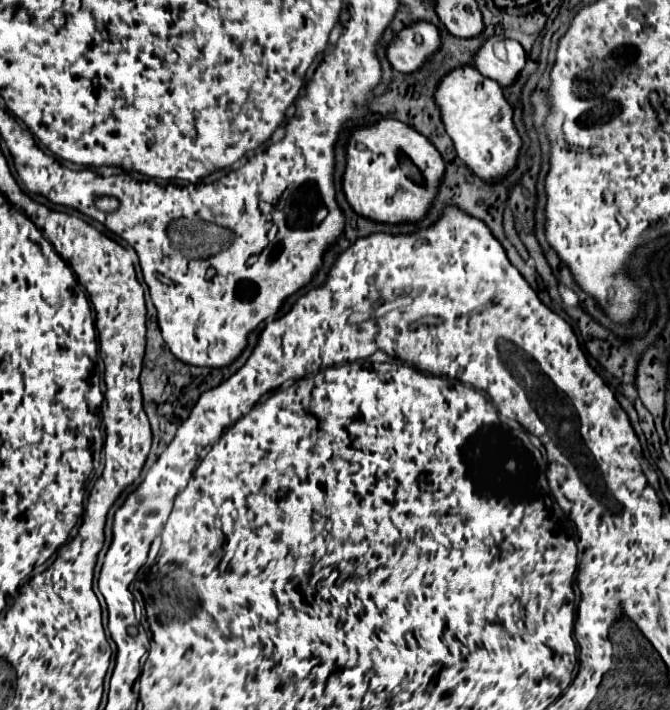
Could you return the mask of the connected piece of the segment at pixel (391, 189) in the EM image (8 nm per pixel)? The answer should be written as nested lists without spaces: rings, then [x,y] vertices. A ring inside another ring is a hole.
[[[381,119],[373,127],[355,129],[351,133],[351,141],[347,147],[347,167],[343,175],[343,191],[347,195],[349,205],[361,217],[367,217],[385,225],[401,225],[401,223],[417,223],[423,221],[429,213],[439,185],[443,181],[445,163],[435,145],[411,129],[409,125],[395,119]],[[399,155],[409,157],[425,177],[425,185],[413,183],[399,169]]]

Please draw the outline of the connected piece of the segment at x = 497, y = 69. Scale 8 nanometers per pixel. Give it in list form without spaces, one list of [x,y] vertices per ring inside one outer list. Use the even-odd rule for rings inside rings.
[[[491,37],[475,55],[475,67],[483,77],[495,79],[501,87],[509,87],[515,83],[517,75],[525,69],[527,55],[521,43],[505,37]],[[503,45],[503,53],[497,53],[497,47]]]

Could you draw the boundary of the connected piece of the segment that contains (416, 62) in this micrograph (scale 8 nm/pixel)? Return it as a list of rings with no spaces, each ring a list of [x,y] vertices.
[[[415,23],[405,27],[395,41],[387,49],[387,59],[399,73],[415,73],[423,63],[427,63],[429,55],[439,51],[441,35],[439,29],[431,23]]]

